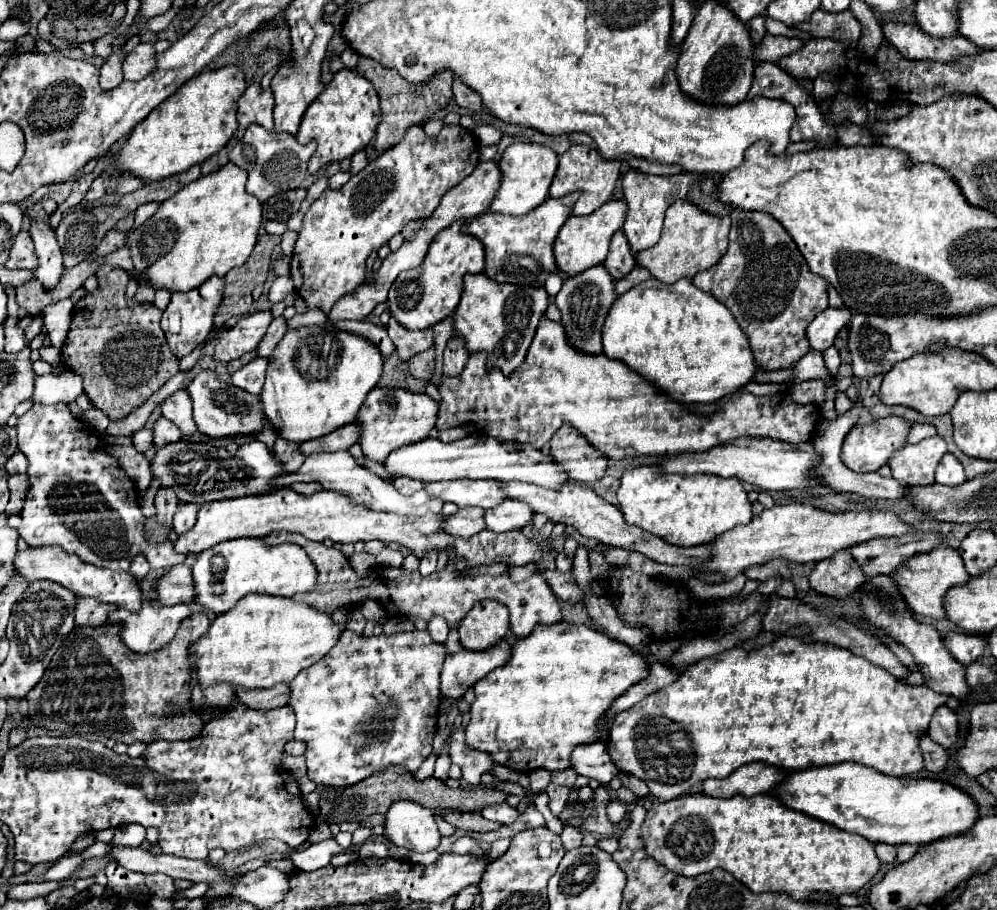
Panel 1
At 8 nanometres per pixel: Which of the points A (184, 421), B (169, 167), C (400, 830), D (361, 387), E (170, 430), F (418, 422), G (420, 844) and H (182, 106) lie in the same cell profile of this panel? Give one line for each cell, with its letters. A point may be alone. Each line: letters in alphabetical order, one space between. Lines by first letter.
A
B H
C G
D
E
F

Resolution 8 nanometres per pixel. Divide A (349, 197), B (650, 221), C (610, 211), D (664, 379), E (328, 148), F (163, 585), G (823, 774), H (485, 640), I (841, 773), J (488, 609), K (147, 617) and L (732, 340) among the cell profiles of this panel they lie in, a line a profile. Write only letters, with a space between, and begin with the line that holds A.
A
B
C
D L
E
F
G I
H J
K

